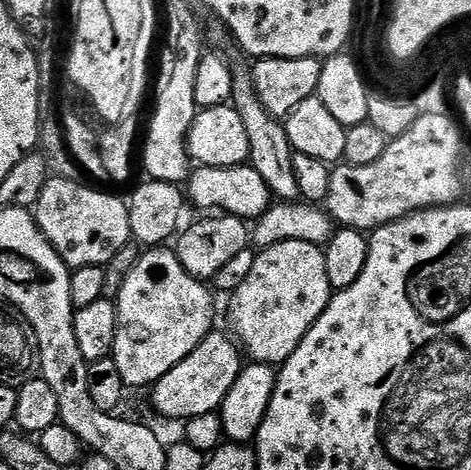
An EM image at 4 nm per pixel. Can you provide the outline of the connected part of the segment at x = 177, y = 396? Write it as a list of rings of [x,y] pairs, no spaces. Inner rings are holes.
[[[208,333],[198,348],[182,360],[182,364],[174,364],[174,368],[170,368],[170,372],[166,372],[166,376],[151,387],[152,406],[162,417],[187,420],[194,416],[215,414],[226,400],[226,392],[234,388],[234,380],[238,380],[242,369],[242,350],[227,333],[216,333]]]

